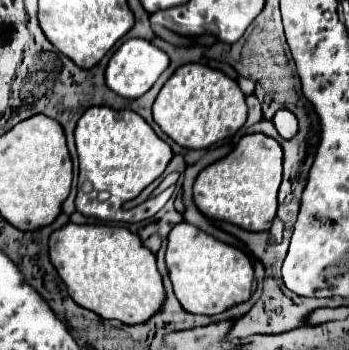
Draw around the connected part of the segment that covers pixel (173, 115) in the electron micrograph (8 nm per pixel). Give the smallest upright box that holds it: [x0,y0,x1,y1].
[153,64,245,150]

